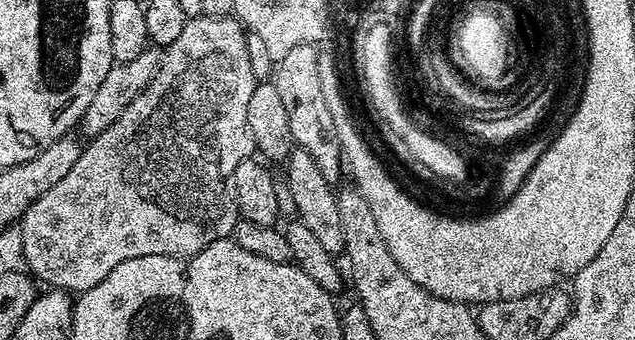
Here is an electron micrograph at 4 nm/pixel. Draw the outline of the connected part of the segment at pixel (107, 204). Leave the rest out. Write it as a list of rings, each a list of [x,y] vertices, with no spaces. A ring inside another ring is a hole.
[[[233,16],[189,18],[186,21],[179,40],[164,47],[161,66],[157,70],[157,75],[151,80],[151,84],[147,84],[145,91],[135,96],[135,100],[131,100],[127,108],[123,108],[123,116],[119,116],[119,120],[115,120],[111,128],[104,130],[82,149],[75,168],[71,168],[71,172],[67,172],[67,176],[63,176],[63,180],[59,180],[55,188],[43,192],[43,196],[39,196],[39,200],[35,200],[35,204],[31,204],[31,208],[27,208],[27,212],[22,216],[19,233],[25,253],[25,265],[34,279],[42,283],[49,282],[45,284],[66,292],[90,290],[103,280],[103,276],[107,276],[107,272],[111,272],[111,268],[119,268],[123,260],[135,260],[139,256],[167,256],[184,260],[192,254],[203,252],[207,244],[215,244],[215,240],[232,235],[239,215],[237,205],[233,202],[231,179],[238,164],[254,157],[255,154],[253,137],[247,130],[247,103],[251,100],[255,79],[251,72],[251,56],[247,56],[246,33],[245,27]]]

